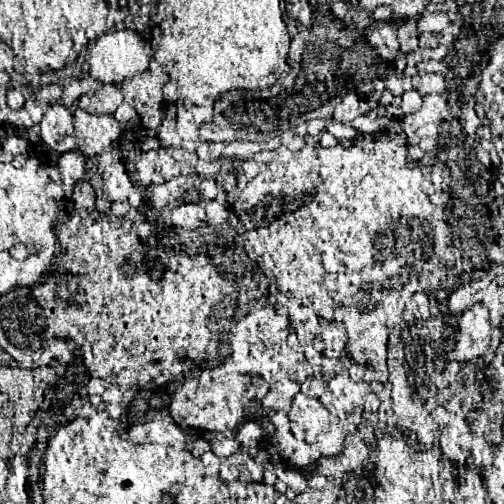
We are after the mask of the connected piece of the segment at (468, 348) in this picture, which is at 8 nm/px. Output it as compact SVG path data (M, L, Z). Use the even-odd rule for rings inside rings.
M476 304L460 318L460 338L456 358L460 362L474 360L488 350L490 344L490 316L486 306Z

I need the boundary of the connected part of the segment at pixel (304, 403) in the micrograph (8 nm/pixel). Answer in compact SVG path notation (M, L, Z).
M298 392L288 412L288 420L300 424L306 432L318 432L330 424L330 414L318 398L310 398Z

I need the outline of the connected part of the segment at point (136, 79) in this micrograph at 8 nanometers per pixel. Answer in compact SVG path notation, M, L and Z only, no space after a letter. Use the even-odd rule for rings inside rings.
M144 72L124 80L120 90L124 94L124 100L132 104L140 116L146 116L150 112L158 112L164 106L164 98L162 98L164 82L166 76Z

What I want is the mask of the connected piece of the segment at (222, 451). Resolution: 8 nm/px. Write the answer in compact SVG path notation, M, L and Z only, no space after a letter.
M216 438L212 442L212 452L218 456L218 458L226 458L228 454L234 454L236 450L240 450L240 442L236 438Z

